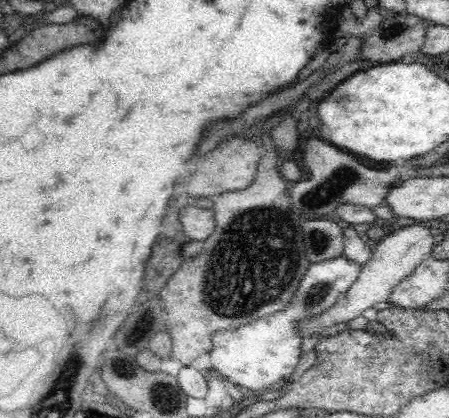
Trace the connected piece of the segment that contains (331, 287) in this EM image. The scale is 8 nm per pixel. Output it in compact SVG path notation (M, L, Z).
M344 254L310 264L296 290L295 298L291 298L291 304L284 311L240 326L237 330L213 334L212 349L207 352L211 356L212 368L219 370L239 388L249 391L261 391L287 379L295 371L302 356L299 351L302 338L296 334L298 325L331 309L357 280L361 269L359 262L349 260Z

